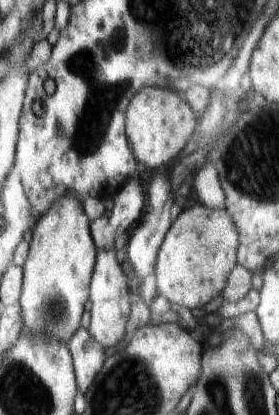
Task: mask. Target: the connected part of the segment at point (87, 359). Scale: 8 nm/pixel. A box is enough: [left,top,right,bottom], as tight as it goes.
[66,327,110,394]

